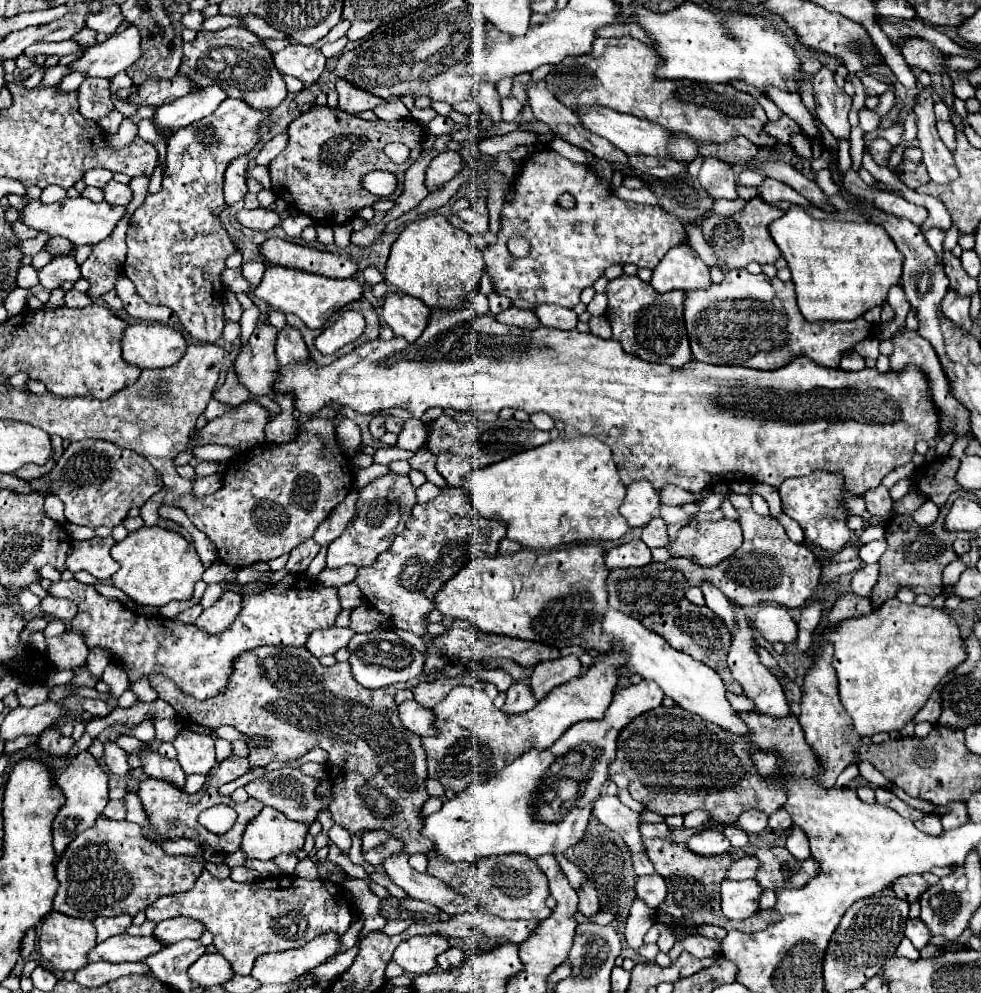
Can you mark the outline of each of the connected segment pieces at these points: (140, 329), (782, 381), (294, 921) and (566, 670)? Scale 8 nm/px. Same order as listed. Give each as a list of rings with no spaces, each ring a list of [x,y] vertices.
[[[134,323],[122,333],[124,359],[140,369],[162,369],[174,365],[186,351],[180,331],[158,323]]]
[[[446,309],[432,311],[426,331],[414,343],[408,343],[406,339],[400,339],[400,337],[394,337],[392,341],[374,339],[374,341],[368,341],[368,343],[356,347],[350,355],[344,355],[344,357],[336,359],[328,367],[318,367],[314,361],[308,361],[300,367],[284,367],[284,369],[280,369],[280,379],[276,381],[274,389],[276,389],[276,393],[292,393],[294,395],[294,407],[304,415],[312,415],[312,413],[320,411],[330,401],[336,401],[342,407],[352,407],[358,413],[376,413],[376,411],[386,411],[386,409],[392,409],[392,407],[404,407],[406,411],[412,413],[414,419],[420,419],[424,415],[424,411],[430,409],[430,407],[442,407],[442,409],[452,407],[456,411],[474,411],[474,413],[484,413],[484,411],[498,413],[504,407],[524,409],[526,413],[544,411],[554,421],[558,421],[558,419],[564,421],[564,425],[566,425],[564,435],[566,437],[570,437],[570,431],[572,431],[572,433],[578,433],[578,435],[592,435],[592,437],[600,439],[602,443],[610,445],[610,449],[614,453],[614,459],[616,459],[616,465],[620,467],[620,477],[622,477],[624,485],[646,479],[658,491],[666,483],[674,483],[674,485],[678,485],[678,487],[682,487],[690,493],[696,493],[696,491],[706,489],[714,481],[714,477],[718,477],[718,481],[748,479],[748,481],[758,481],[758,483],[768,483],[772,487],[780,487],[786,477],[808,475],[816,467],[816,469],[828,469],[828,471],[842,473],[846,477],[846,489],[850,493],[864,495],[868,489],[878,487],[880,481],[892,469],[910,463],[914,453],[916,453],[914,445],[918,441],[936,439],[936,411],[932,407],[932,401],[928,399],[924,373],[918,371],[918,367],[906,367],[900,373],[888,371],[886,375],[880,375],[876,369],[862,369],[862,371],[850,371],[848,373],[848,371],[842,371],[842,369],[820,367],[820,365],[812,363],[812,359],[794,359],[792,363],[788,363],[782,369],[776,369],[776,371],[758,371],[758,369],[748,369],[748,367],[718,367],[718,365],[708,365],[708,363],[702,363],[702,361],[690,361],[682,369],[674,369],[674,367],[660,365],[660,363],[646,363],[646,361],[642,361],[634,355],[628,355],[628,353],[622,351],[620,343],[616,343],[614,339],[602,339],[594,333],[580,333],[576,329],[562,331],[562,329],[550,329],[550,327],[540,325],[540,327],[530,331],[530,329],[522,329],[522,327],[502,325],[492,315],[472,317],[470,321],[460,319],[460,323],[456,323],[456,329],[454,329],[454,313],[446,311]]]
[[[208,871],[200,875],[190,891],[164,895],[146,909],[146,919],[154,923],[174,917],[200,921],[214,935],[218,953],[232,965],[234,973],[242,976],[250,975],[258,955],[304,947],[322,931],[342,935],[354,919],[342,887],[328,879],[308,879],[308,887],[288,883],[280,877],[268,877],[258,883],[236,883],[230,877],[216,879]]]
[[[574,655],[542,661],[536,665],[530,677],[530,689],[536,701],[542,701],[554,687],[560,687],[580,677],[580,659]]]

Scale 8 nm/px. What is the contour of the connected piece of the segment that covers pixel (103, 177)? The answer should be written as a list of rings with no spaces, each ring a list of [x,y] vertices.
[[[90,169],[82,177],[82,181],[86,185],[94,185],[94,187],[104,187],[110,179],[112,179],[112,173],[110,171],[102,171],[102,169]]]

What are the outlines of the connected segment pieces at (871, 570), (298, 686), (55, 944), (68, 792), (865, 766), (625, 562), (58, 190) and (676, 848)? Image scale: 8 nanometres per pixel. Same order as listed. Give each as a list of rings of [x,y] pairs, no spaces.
[[[878,563],[864,565],[864,569],[856,571],[852,577],[852,591],[858,595],[870,595],[872,587],[876,585],[878,579]]]
[[[260,647],[260,649],[254,649],[254,651],[248,651],[246,655],[240,655],[240,659],[234,663],[234,673],[232,673],[232,679],[226,687],[226,695],[218,695],[216,699],[208,699],[208,701],[196,701],[192,699],[190,695],[184,695],[170,679],[164,679],[164,677],[152,677],[150,679],[150,685],[158,691],[158,697],[168,701],[178,717],[182,717],[184,721],[192,721],[192,723],[198,723],[198,725],[204,725],[204,727],[212,727],[212,729],[218,729],[222,725],[232,725],[236,727],[240,733],[246,733],[246,735],[266,735],[272,745],[268,749],[250,749],[250,757],[248,757],[251,767],[264,767],[272,761],[286,762],[288,759],[296,759],[296,757],[302,757],[304,753],[308,753],[310,749],[314,747],[322,747],[328,751],[328,769],[330,769],[330,779],[332,779],[332,801],[330,801],[330,811],[332,811],[332,817],[334,817],[334,823],[344,827],[346,831],[350,833],[356,833],[360,829],[388,829],[394,837],[402,839],[406,843],[404,851],[408,853],[428,853],[428,839],[424,839],[420,835],[420,807],[424,805],[424,801],[428,799],[428,791],[426,791],[426,755],[424,755],[424,749],[422,749],[422,743],[420,743],[420,737],[418,735],[412,735],[408,733],[400,719],[398,719],[398,705],[394,701],[394,695],[398,689],[412,689],[416,683],[426,681],[425,677],[431,675],[434,679],[441,677],[441,670],[446,665],[446,660],[442,656],[429,655],[426,659],[423,672],[414,681],[406,681],[406,683],[396,683],[392,687],[382,687],[382,689],[376,689],[376,691],[368,691],[364,687],[360,687],[360,683],[354,679],[352,675],[352,669],[350,669],[350,663],[344,661],[344,663],[336,663],[332,667],[324,667],[320,665],[320,661],[316,657],[312,657],[312,653],[306,649],[306,647]]]
[[[50,911],[42,927],[38,931],[38,945],[40,945],[40,955],[44,961],[52,965],[52,969],[60,971],[78,971],[80,967],[86,965],[86,953],[96,945],[96,929],[92,921],[86,919],[74,919],[68,915],[62,915],[60,911]]]
[[[82,751],[72,759],[68,769],[58,777],[56,783],[62,789],[62,793],[66,795],[66,803],[58,811],[58,815],[54,819],[54,825],[52,825],[52,829],[54,829],[54,849],[56,849],[56,855],[60,857],[64,853],[64,847],[78,833],[90,829],[96,823],[102,809],[106,807],[106,803],[108,803],[108,773],[104,771],[100,761],[90,751]]]
[[[860,763],[858,769],[860,769],[860,775],[866,781],[870,781],[872,785],[876,785],[876,787],[888,787],[890,785],[890,781],[884,775],[880,775],[880,771],[872,763]]]
[[[630,541],[618,547],[612,547],[604,553],[604,563],[608,569],[614,567],[642,567],[652,561],[650,549],[644,541]]]
[[[48,185],[44,191],[42,191],[42,203],[54,203],[54,201],[60,201],[66,197],[66,189],[60,187],[60,185]]]
[[[644,839],[644,851],[648,855],[648,859],[652,861],[652,865],[656,867],[656,873],[660,873],[668,885],[668,895],[664,899],[664,903],[660,903],[656,917],[672,927],[672,929],[682,929],[682,927],[690,927],[690,925],[702,925],[702,923],[710,923],[710,925],[718,925],[724,929],[736,929],[736,931],[746,931],[746,933],[754,933],[764,929],[768,923],[776,921],[776,911],[768,909],[762,913],[756,913],[750,917],[750,921],[732,921],[726,919],[724,913],[720,911],[720,883],[724,879],[724,871],[728,867],[728,863],[732,863],[732,859],[728,855],[720,855],[716,859],[704,859],[700,855],[692,855],[688,851],[686,845],[674,843],[674,841],[664,841],[664,839]]]

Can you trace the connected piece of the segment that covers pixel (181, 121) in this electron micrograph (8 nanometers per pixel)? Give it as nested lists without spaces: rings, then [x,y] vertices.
[[[214,85],[188,93],[186,97],[180,97],[164,107],[158,107],[152,117],[152,125],[158,131],[176,131],[210,115],[224,99],[226,95],[220,93],[220,87]]]

